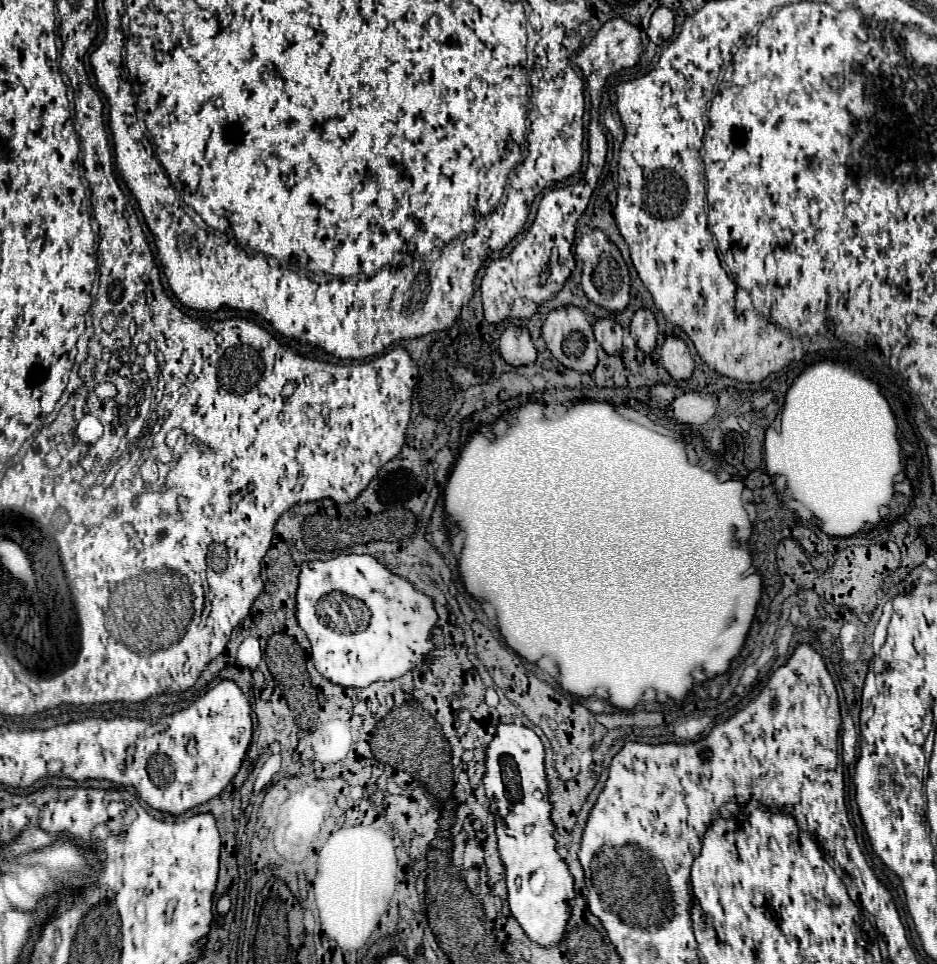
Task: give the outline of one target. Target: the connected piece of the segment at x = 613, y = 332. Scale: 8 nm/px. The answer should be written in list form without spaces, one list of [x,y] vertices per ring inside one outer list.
[[[600,318],[594,324],[594,336],[606,354],[618,354],[622,350],[622,326],[614,318]]]

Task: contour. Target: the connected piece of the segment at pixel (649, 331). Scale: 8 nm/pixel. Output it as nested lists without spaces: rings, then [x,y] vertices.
[[[638,308],[630,322],[630,334],[636,340],[638,348],[646,354],[650,354],[656,348],[656,336],[658,336],[658,324],[648,308]]]

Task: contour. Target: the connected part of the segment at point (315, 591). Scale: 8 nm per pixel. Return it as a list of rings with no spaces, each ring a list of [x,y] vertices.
[[[338,556],[332,560],[304,562],[300,566],[296,620],[312,644],[312,660],[316,670],[338,686],[368,686],[376,680],[394,680],[404,676],[422,656],[434,648],[430,630],[438,620],[432,600],[416,592],[410,582],[386,570],[372,556]]]

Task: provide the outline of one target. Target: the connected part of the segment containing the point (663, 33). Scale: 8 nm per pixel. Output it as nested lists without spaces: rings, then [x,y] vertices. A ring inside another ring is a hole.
[[[658,8],[652,14],[650,28],[648,28],[648,38],[654,44],[664,44],[672,34],[674,34],[674,14],[668,8]]]

